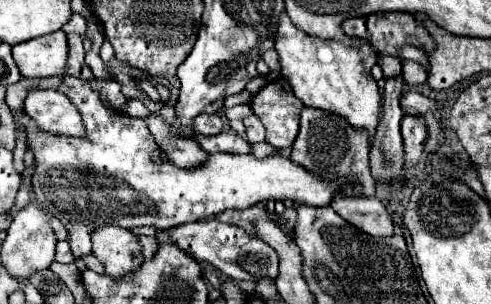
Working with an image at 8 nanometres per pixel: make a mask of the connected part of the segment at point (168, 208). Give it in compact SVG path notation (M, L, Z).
M67 77L59 91L63 91L83 115L87 139L51 139L51 135L39 135L27 115L21 115L21 125L27 131L27 145L35 153L37 171L31 181L37 201L67 227L75 259L91 253L91 227L99 223L115 223L131 229L153 225L165 231L183 223L215 217L225 209L247 209L269 199L289 199L307 207L325 207L343 191L343 181L321 179L317 173L281 155L259 159L251 153L207 153L205 163L181 169L173 161L163 159L161 149L151 139L141 119L103 107L99 93L95 93L87 81Z

